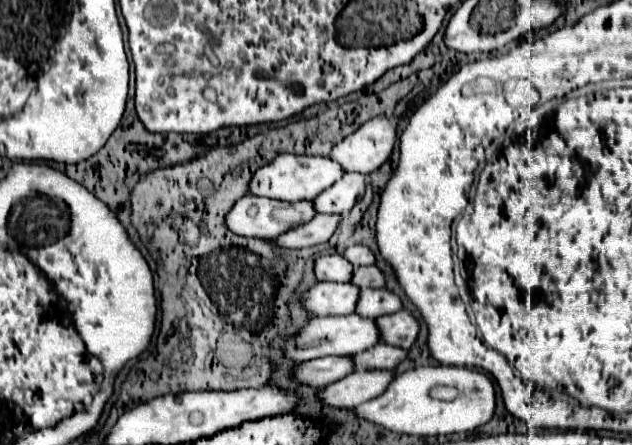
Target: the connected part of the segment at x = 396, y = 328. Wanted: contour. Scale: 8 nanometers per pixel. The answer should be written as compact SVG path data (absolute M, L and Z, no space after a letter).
M406 309L392 313L392 315L386 315L386 317L378 317L376 323L378 323L378 329L380 329L384 343L398 345L404 349L410 349L420 333L418 319Z

